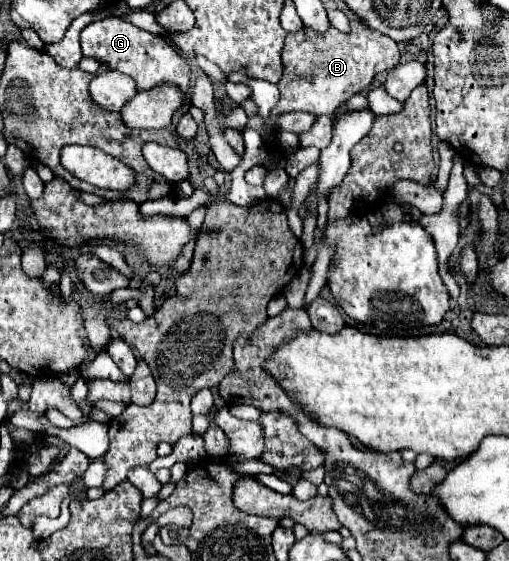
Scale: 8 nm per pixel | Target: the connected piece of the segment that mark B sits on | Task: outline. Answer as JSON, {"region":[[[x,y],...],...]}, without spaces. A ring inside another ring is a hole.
{"region":[[[353,19],[351,31],[343,33],[329,27],[325,35],[317,35],[317,31],[303,27],[297,33],[287,33],[283,47],[283,77],[277,83],[281,91],[279,103],[273,107],[269,115],[271,135],[279,135],[277,117],[291,111],[309,111],[313,115],[329,115],[333,113],[345,99],[349,99],[357,91],[369,91],[373,79],[379,73],[385,73],[399,65],[399,47],[393,39],[381,35],[365,27],[363,21]]]}

